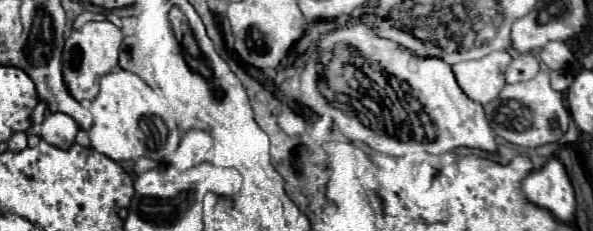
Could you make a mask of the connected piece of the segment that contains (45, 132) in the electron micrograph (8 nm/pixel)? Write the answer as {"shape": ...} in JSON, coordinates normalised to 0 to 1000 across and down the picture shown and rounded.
{"shape":[[[81,489],[71,532],[71,602],[94,636],[118,636],[132,576],[128,524],[108,489]]]}

